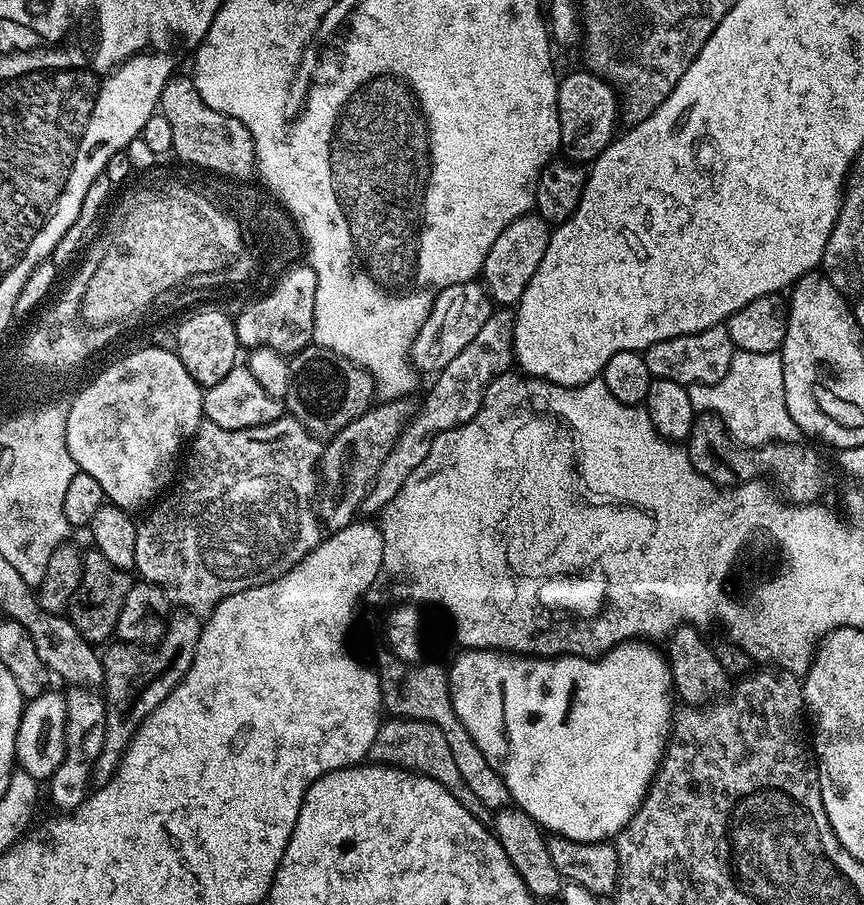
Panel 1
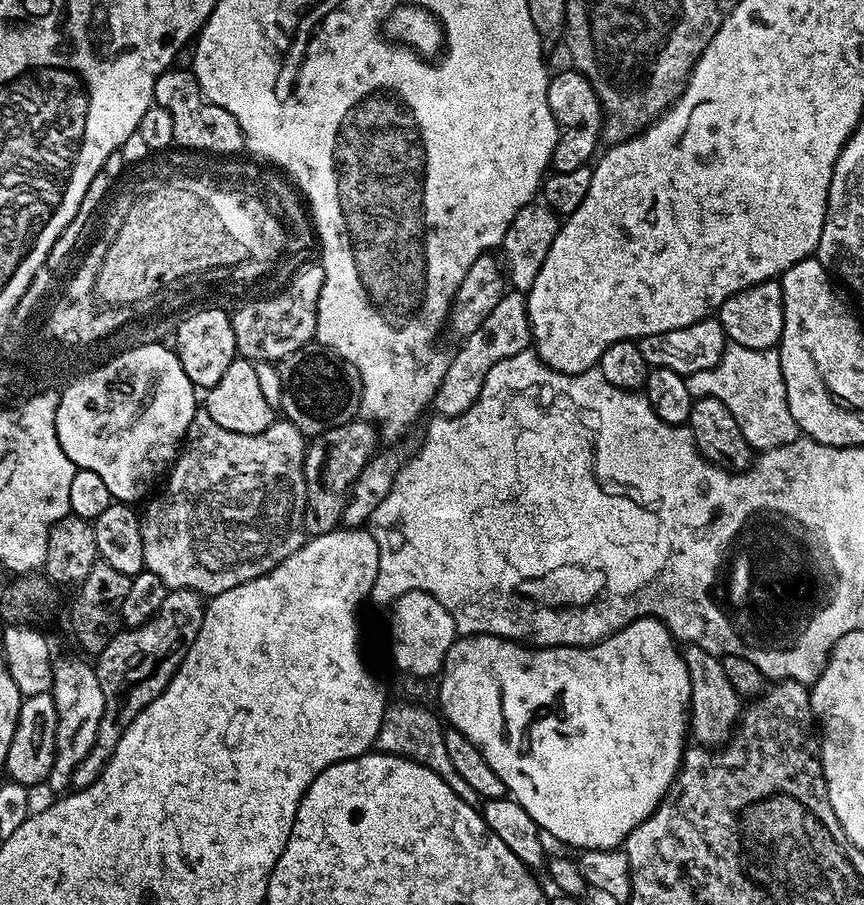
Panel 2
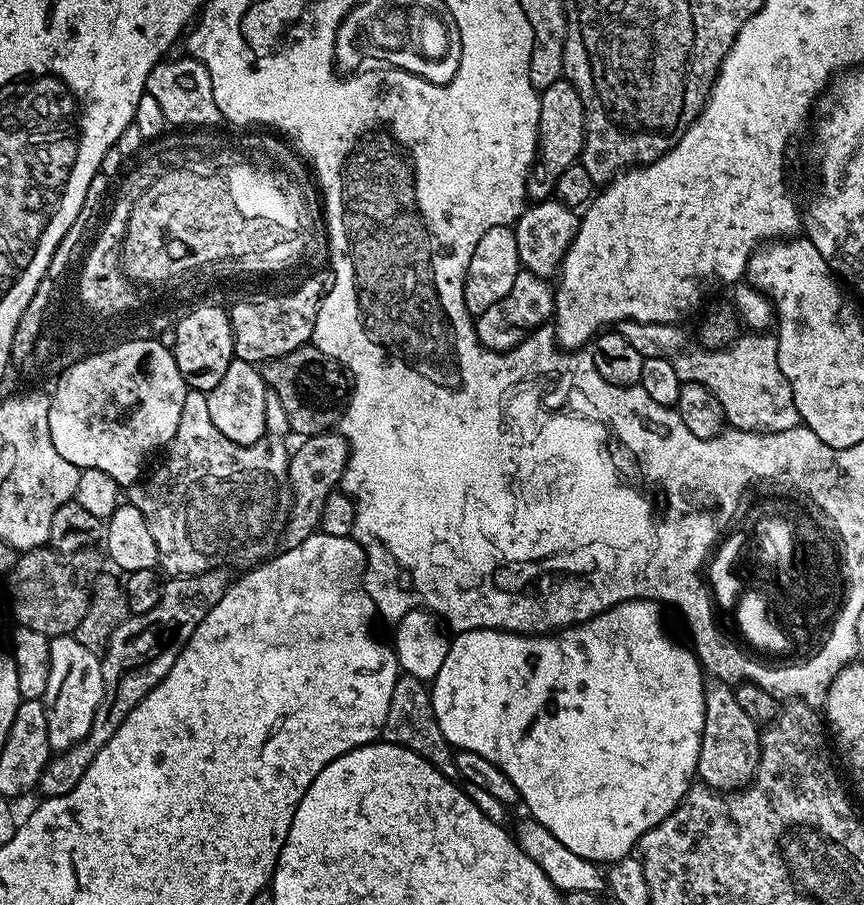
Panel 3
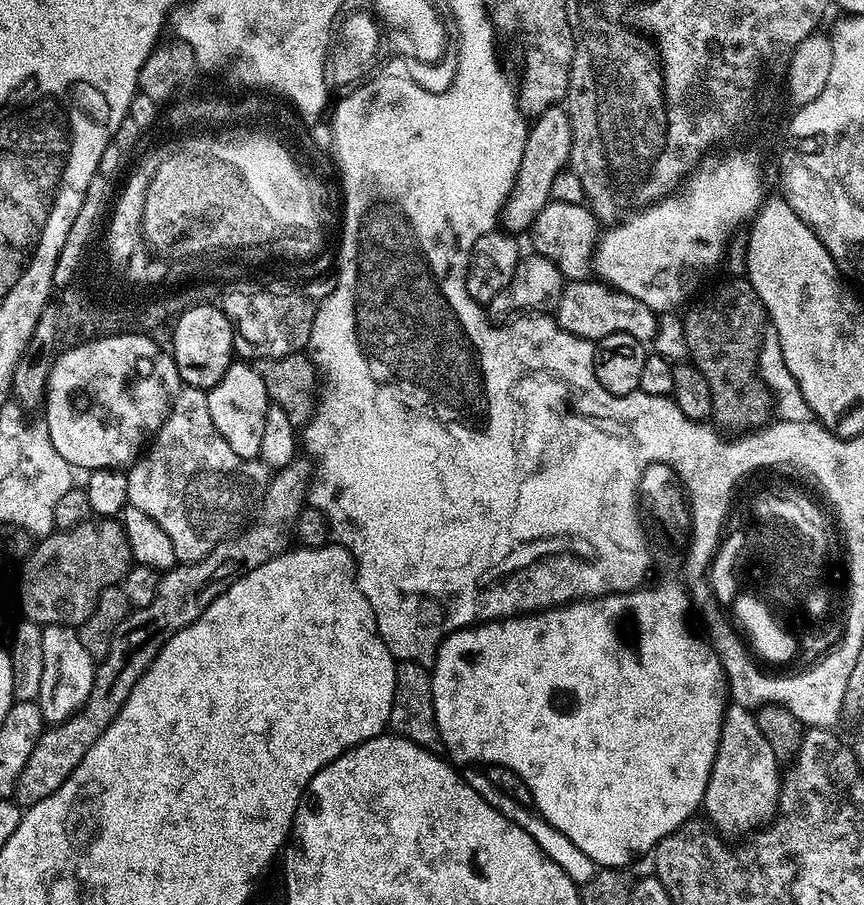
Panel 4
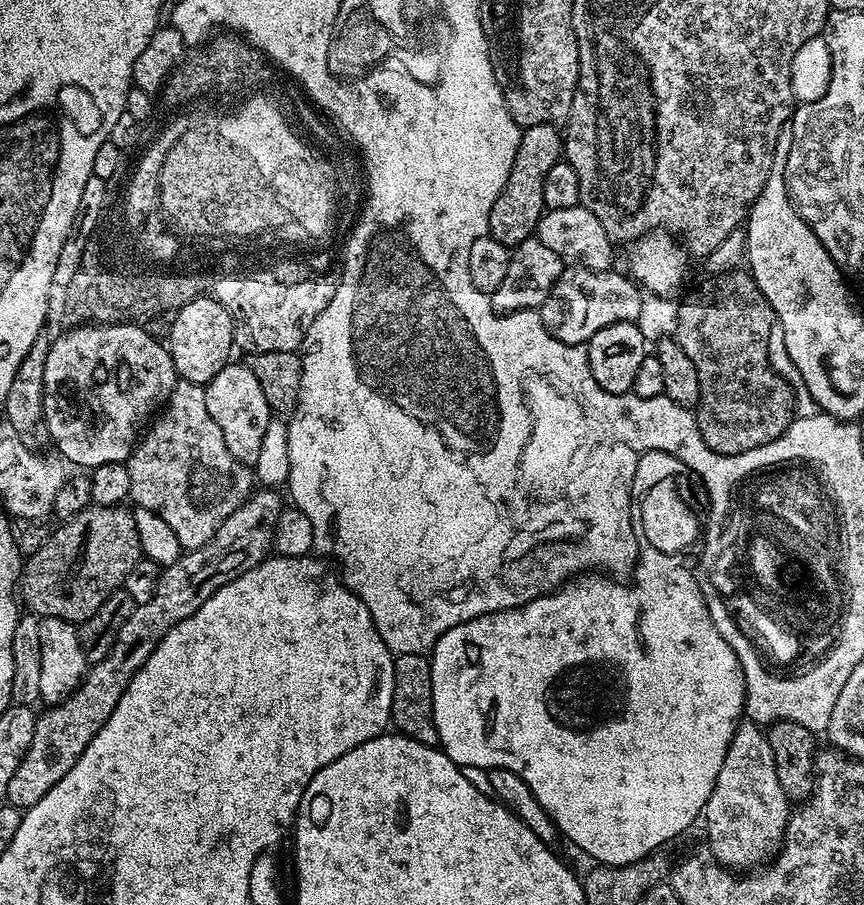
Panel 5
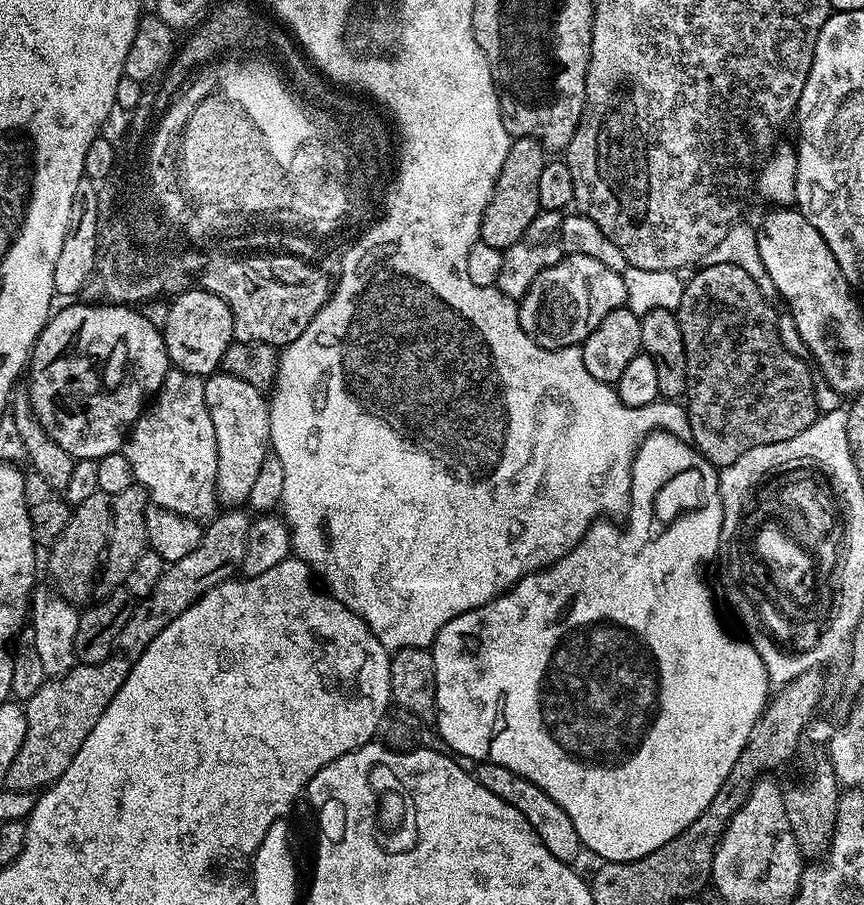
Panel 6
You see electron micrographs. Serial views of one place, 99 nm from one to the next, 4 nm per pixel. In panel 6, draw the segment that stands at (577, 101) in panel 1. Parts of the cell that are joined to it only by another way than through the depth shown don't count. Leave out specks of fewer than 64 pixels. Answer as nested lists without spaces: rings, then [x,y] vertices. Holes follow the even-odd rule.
[[[518,136],[513,139],[510,150],[506,154],[506,162],[496,179],[490,202],[482,214],[480,239],[486,242],[486,246],[494,246],[503,250],[514,246],[514,242],[518,242],[518,238],[522,238],[522,234],[526,234],[526,226],[530,226],[530,222],[534,222],[534,218],[541,212],[538,200],[538,178],[541,177],[545,163],[544,147],[537,140],[531,140],[529,136]]]

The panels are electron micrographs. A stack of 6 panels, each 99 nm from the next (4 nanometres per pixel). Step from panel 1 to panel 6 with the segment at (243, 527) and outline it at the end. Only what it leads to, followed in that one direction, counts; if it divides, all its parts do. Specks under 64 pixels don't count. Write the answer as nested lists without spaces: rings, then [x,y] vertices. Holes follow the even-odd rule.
[[[181,368],[169,370],[152,402],[156,404],[149,403],[140,413],[122,449],[126,458],[130,458],[136,484],[147,492],[151,503],[201,522],[213,519],[218,512],[218,442],[214,438],[214,422],[210,422],[210,410],[206,406],[204,382],[205,377],[183,372]]]

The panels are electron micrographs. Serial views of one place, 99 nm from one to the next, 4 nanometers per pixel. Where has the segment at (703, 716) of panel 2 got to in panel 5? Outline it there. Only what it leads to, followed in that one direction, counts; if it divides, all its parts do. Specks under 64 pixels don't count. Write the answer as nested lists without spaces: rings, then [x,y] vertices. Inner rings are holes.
[[[741,722],[736,726],[722,770],[702,813],[708,823],[711,856],[729,870],[756,870],[780,851],[790,815],[790,797],[778,782],[774,750],[770,750],[765,729],[759,724]]]

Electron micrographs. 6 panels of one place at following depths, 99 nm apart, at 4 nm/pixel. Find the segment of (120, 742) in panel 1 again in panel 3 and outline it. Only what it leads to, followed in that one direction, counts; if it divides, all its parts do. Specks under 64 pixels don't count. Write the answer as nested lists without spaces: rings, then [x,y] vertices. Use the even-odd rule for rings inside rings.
[[[211,568],[209,572],[194,574],[193,576],[173,576],[163,581],[158,606],[154,610],[146,610],[146,614],[137,616],[129,615],[128,619],[114,630],[107,648],[102,653],[100,665],[102,666],[102,702],[98,702],[98,710],[94,714],[94,726],[90,726],[90,734],[82,738],[70,750],[57,752],[49,759],[48,764],[42,770],[42,776],[38,785],[41,797],[61,796],[70,794],[78,782],[82,782],[82,774],[90,770],[90,762],[114,738],[118,726],[126,722],[130,710],[170,674],[178,654],[186,646],[186,642],[194,634],[198,622],[210,614],[210,610],[224,593],[230,583],[229,569]]]

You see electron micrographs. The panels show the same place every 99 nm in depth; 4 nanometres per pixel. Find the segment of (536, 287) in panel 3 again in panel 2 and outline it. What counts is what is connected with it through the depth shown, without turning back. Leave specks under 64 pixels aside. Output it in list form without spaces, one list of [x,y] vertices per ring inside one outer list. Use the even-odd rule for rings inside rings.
[[[515,290],[505,291],[504,297],[490,310],[490,318],[474,330],[474,334],[463,337],[460,349],[447,361],[448,369],[432,399],[431,407],[437,408],[441,417],[462,416],[468,408],[480,398],[480,387],[484,385],[484,376],[498,362],[510,358],[514,354],[525,351],[529,347],[532,327],[528,324],[528,301],[525,293]]]

